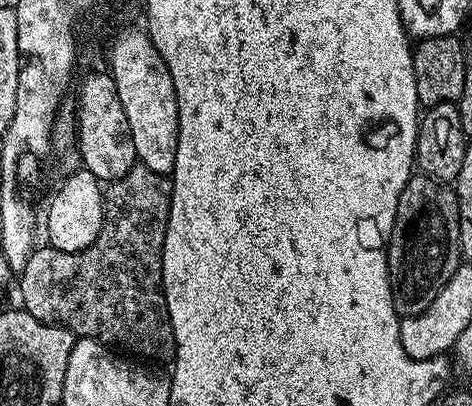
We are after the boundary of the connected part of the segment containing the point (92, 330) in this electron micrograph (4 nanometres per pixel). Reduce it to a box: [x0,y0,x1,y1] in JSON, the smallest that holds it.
[18,162,176,361]

